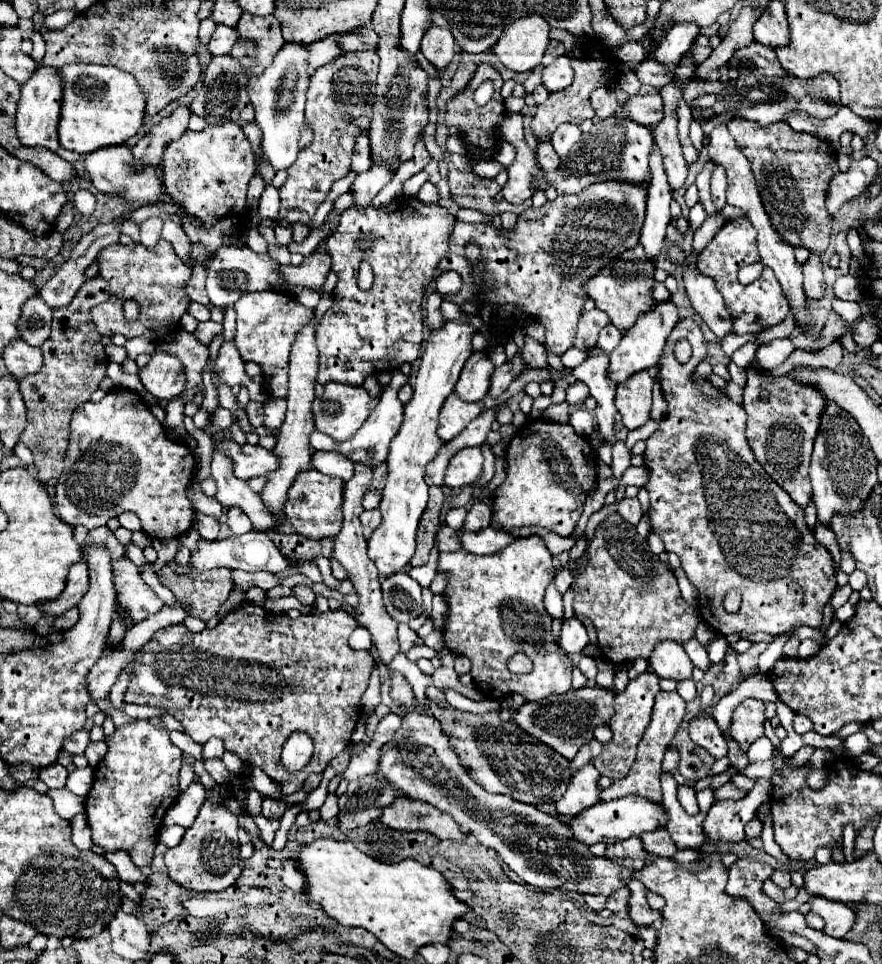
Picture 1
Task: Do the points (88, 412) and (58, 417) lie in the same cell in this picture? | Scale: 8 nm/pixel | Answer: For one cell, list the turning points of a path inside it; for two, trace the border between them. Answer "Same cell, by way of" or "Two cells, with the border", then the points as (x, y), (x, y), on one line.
Two cells, with the border (55, 484), (64, 468), (63, 462), (68, 450), (70, 423), (74, 411), (82, 403), (91, 401)

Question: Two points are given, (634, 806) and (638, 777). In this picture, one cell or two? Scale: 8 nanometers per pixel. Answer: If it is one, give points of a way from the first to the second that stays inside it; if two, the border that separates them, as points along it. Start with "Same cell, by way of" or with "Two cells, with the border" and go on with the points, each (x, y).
Two cells, with the border (601, 800), (605, 802), (610, 802), (630, 795), (639, 795), (640, 797), (650, 799), (650, 801), (653, 801), (654, 803), (661, 803)

